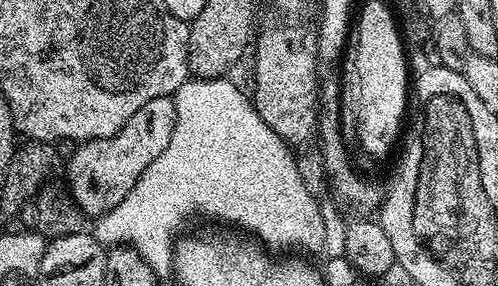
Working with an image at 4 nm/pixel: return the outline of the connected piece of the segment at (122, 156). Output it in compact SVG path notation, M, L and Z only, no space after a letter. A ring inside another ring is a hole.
M173 96L151 98L151 102L135 110L135 114L127 118L127 126L111 138L78 143L65 168L65 180L69 183L67 192L78 211L86 217L96 218L123 202L135 182L139 182L143 170L167 150L167 142L171 142L171 134L175 134L176 117Z

